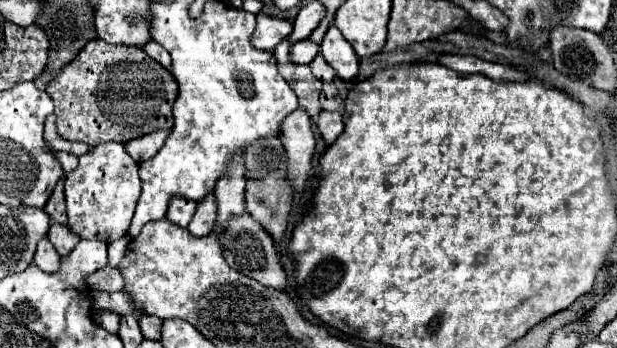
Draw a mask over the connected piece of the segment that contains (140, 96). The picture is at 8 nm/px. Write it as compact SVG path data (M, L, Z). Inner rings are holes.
M91 40L69 64L63 66L63 70L49 82L45 92L55 102L57 130L61 138L85 142L87 146L97 146L103 142L125 144L133 138L173 126L171 108L177 98L177 82L171 72L167 72L137 46L109 46L103 40Z

